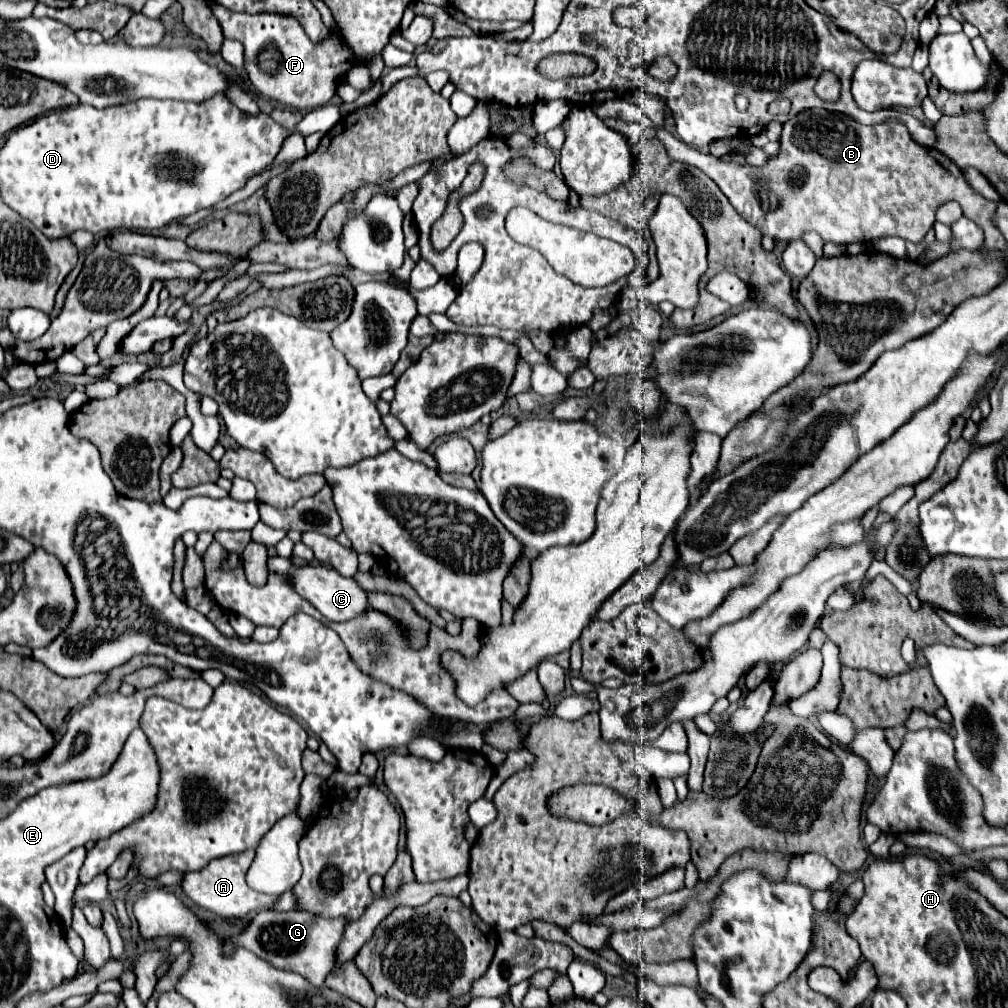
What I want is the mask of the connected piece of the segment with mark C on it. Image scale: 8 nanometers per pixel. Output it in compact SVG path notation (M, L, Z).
M276 556L276 558L268 560L268 570L276 570L276 572L282 572L282 574L290 576L292 584L294 584L294 590L298 590L298 594L302 598L306 598L314 608L318 608L318 612L324 618L328 618L332 622L354 620L370 608L368 594L358 586L358 582L354 578L344 578L342 574L332 570L330 566L324 566L324 564L316 562L316 564L308 564L304 568L294 568L288 558Z

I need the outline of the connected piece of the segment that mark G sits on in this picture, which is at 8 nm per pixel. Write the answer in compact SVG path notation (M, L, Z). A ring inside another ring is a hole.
M262 910L252 920L250 926L236 938L226 942L226 950L234 950L236 946L246 946L246 950L258 954L266 962L276 968L292 970L304 978L308 978L314 986L324 986L326 976L336 968L336 950L342 940L346 918L320 918L304 910L290 912L274 912Z

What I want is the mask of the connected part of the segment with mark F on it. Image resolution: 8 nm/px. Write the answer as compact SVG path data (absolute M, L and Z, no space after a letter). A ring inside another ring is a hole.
M216 2L210 4L210 10L220 22L224 38L240 40L244 44L244 66L254 88L278 104L296 110L324 106L336 96L336 88L346 78L348 70L358 64L358 58L348 48L342 32L330 32L322 42L312 42L300 22L288 14L238 14Z

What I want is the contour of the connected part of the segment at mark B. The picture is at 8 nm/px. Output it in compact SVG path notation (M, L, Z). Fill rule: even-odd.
M822 108L804 110L796 118L784 124L780 154L776 158L770 158L768 164L764 164L762 168L748 166L748 164L740 166L736 162L718 160L710 154L702 154L692 146L680 142L678 138L674 138L662 126L656 126L656 136L660 138L672 160L700 168L706 176L710 176L718 184L718 188L724 192L724 196L730 200L736 212L740 212L742 218L746 218L762 234L772 236L774 240L790 242L790 240L798 240L804 232L814 230L822 236L824 242L834 242L834 244L874 242L884 236L898 236L902 240L910 240L918 244L932 228L936 210L948 200L958 200L964 216L974 220L984 230L986 248L1006 246L1004 236L1000 234L1000 230L996 230L992 222L992 214L996 214L996 202L990 202L984 196L980 196L966 182L962 170L954 166L948 158L944 158L944 154L940 154L936 148L926 148L912 142L906 126L896 120L888 120L878 126L862 126L846 114L828 112ZM844 176L852 180L848 190L844 190L842 188L844 184L840 184L844 182Z

